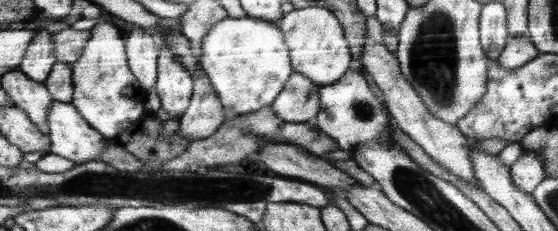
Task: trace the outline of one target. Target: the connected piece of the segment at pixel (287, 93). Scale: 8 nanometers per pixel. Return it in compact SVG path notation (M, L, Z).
M293 72L270 107L285 121L306 123L320 112L320 87L307 75Z

